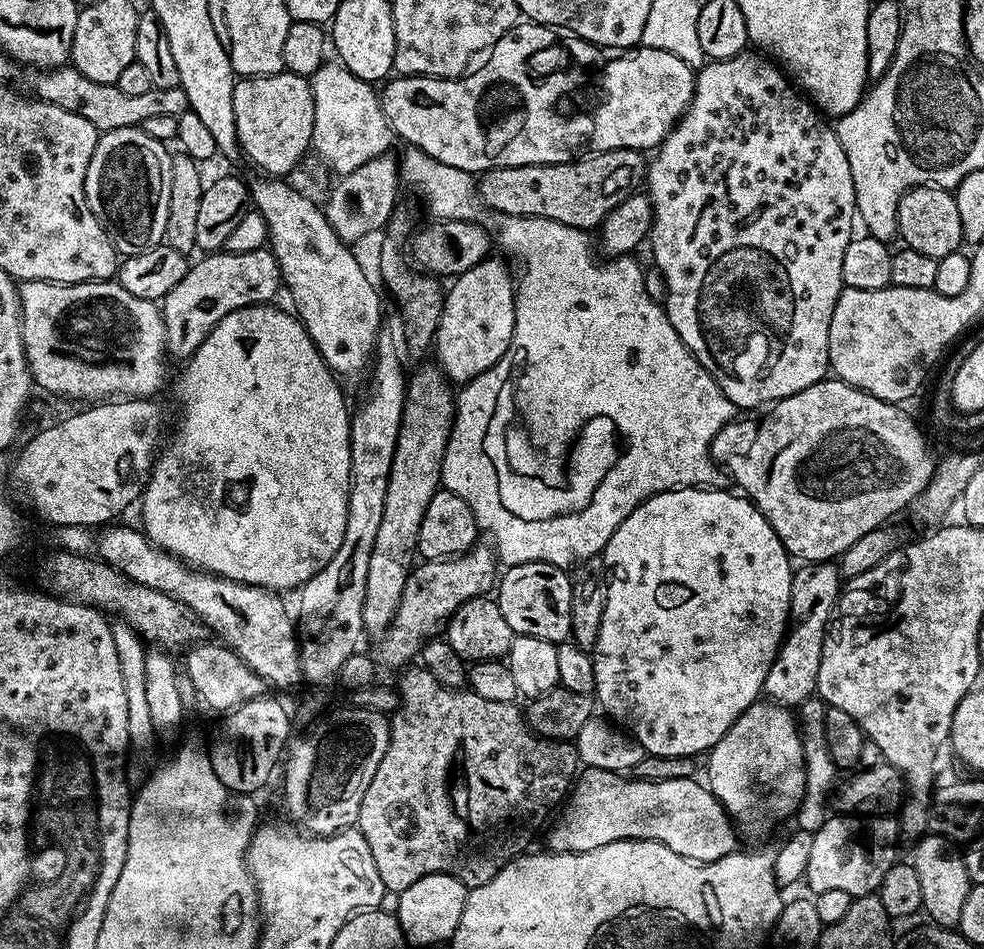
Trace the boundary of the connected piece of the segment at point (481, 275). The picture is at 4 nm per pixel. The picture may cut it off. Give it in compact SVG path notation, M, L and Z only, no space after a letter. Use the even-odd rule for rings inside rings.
M485 258L480 264L476 264L470 270L463 272L461 276L451 281L450 287L444 294L444 313L440 319L440 325L436 331L434 341L435 359L438 367L443 370L449 381L463 386L478 374L482 374L487 368L493 368L506 354L510 346L510 338L514 334L516 325L516 290L514 287L514 276L508 273L508 268L503 264L505 261Z

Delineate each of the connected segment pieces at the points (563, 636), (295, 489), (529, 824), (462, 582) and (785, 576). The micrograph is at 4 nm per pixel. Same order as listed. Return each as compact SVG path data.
M526 562L513 564L508 572L499 577L498 603L502 610L502 618L510 626L513 634L533 636L557 645L567 641L572 635L570 626L570 598L572 582L565 569L546 562Z
M272 302L251 304L249 308L239 308L226 314L226 318L222 318L222 322L218 322L218 326L210 330L195 354L187 357L185 364L188 365L181 370L180 377L176 380L176 400L184 409L180 412L176 433L169 440L167 437L166 443L152 461L152 471L142 489L138 509L140 508L140 520L144 523L142 528L148 539L172 556L183 560L189 568L211 572L234 582L267 588L274 593L287 594L291 588L299 589L307 580L314 578L314 574L318 574L318 570L322 570L322 566L326 566L326 562L330 562L330 558L338 554L338 546L342 546L348 513L352 425L350 407L344 401L341 381L336 373L328 369L299 319L291 311L283 312L274 305Z
M422 666L415 667L409 667L403 673L405 676L401 678L400 684L398 683L400 704L390 716L386 754L382 754L382 762L378 762L378 770L374 770L374 778L370 778L370 786L366 786L366 794L362 797L358 827L366 838L366 846L370 846L370 854L374 854L374 866L378 866L378 874L389 893L404 892L410 886L414 886L418 878L426 878L426 874L457 876L471 890L490 882L490 878L494 878L498 870L502 870L510 861L521 855L527 849L524 847L535 838L536 831L543 826L548 811L569 795L578 775L576 749L571 743L546 740L529 730L525 713L521 709L519 712L515 703L489 702L486 698L478 698L478 694L474 694L471 690L448 688Z
M480 542L460 556L438 560L424 560L417 563L406 578L406 586L400 595L400 605L392 616L392 622L379 637L374 656L381 665L403 669L408 659L415 657L425 640L431 640L436 632L447 625L448 619L456 613L458 606L470 602L475 596L485 595L488 584L498 580L498 561L495 551L487 543Z
M693 486L659 492L642 502L614 530L610 542L604 547L602 559L606 569L608 589L606 610L602 610L602 630L598 630L598 642L594 649L595 699L613 716L621 729L627 730L640 743L649 756L691 756L707 753L724 737L726 730L751 704L761 699L766 674L774 662L780 642L788 627L790 594L792 593L793 561L776 531L756 505L743 494L723 492L720 486Z

